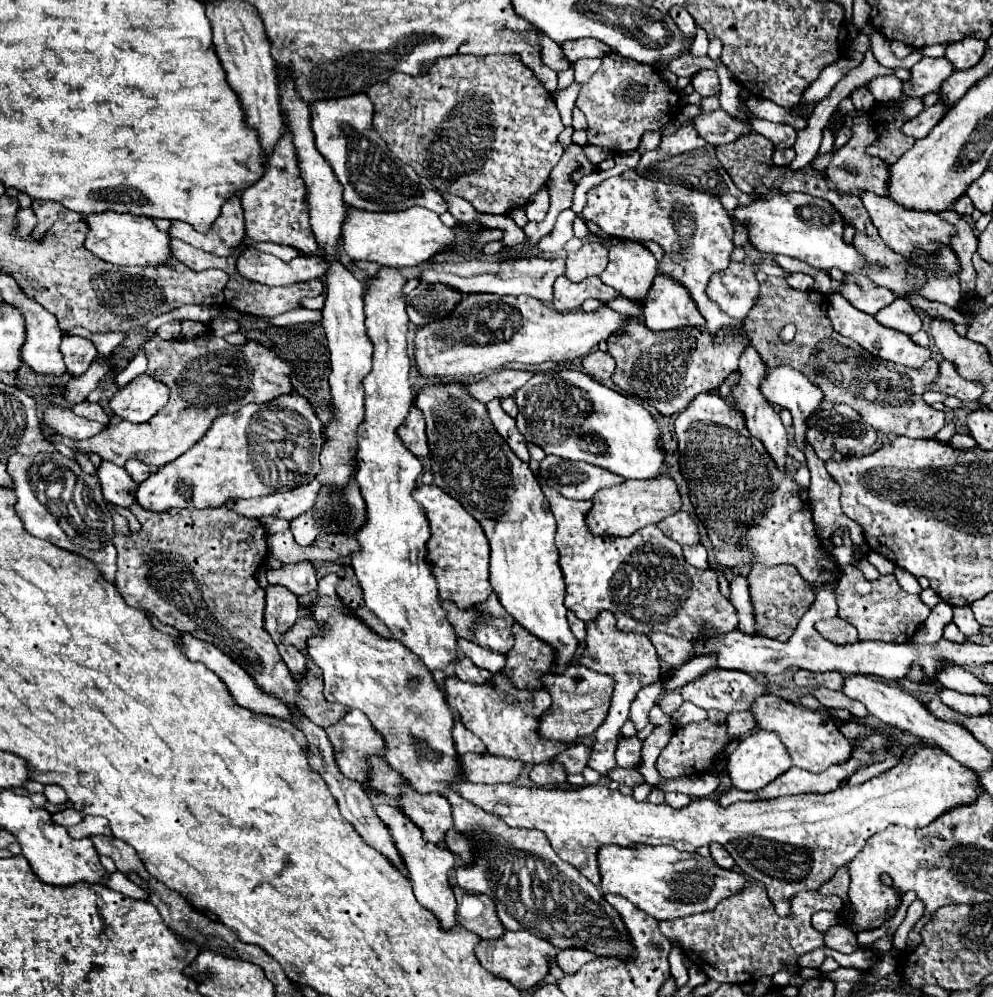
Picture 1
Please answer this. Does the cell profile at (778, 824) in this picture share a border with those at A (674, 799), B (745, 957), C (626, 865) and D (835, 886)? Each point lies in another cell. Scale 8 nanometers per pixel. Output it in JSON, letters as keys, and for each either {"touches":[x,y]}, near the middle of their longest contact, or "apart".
{"A":{"touches":[678,808]},"B":{"touches":[772,901]},"C":{"touches":[632,847]},"D":{"touches":[832,877]}}

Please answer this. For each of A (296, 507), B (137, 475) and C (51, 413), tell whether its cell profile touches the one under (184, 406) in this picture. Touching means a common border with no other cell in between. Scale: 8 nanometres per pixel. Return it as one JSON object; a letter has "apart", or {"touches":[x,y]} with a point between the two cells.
{"A":"apart","B":{"touches":[140,460]},"C":{"touches":[81,439]}}

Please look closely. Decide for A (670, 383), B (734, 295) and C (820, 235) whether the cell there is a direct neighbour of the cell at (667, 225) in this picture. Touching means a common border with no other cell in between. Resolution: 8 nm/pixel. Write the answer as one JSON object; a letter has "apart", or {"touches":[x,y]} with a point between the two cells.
{"A":{"touches":[719,331]},"B":{"touches":[716,301]},"C":{"touches":[731,218]}}

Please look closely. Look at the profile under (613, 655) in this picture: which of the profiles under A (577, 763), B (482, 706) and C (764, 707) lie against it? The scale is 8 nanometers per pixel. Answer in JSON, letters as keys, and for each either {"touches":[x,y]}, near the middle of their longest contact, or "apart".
{"A":{"touches":[589,756]},"B":"apart","C":"apart"}

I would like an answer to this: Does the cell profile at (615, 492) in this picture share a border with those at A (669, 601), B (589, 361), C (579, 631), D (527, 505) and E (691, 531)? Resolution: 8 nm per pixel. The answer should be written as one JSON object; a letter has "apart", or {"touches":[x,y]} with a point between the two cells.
{"A":{"touches":[612,535]},"B":"apart","C":"apart","D":"apart","E":{"touches":[667,516]}}

